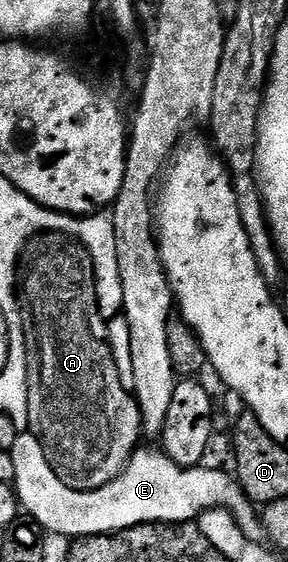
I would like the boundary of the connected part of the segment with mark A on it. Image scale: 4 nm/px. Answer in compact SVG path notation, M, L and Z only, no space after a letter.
M41 232L29 242L24 243L24 252L18 263L18 270L23 275L18 282L18 301L24 329L24 343L28 349L28 430L42 444L44 455L48 457L49 464L62 480L62 484L75 490L97 490L110 484L123 472L124 465L132 459L132 455L138 449L136 441L142 438L142 427L140 409L129 387L120 377L115 356L112 354L112 346L108 342L106 320L100 315L100 307L96 301L96 273L92 267L92 258L88 255L88 249L81 246L79 242L59 232Z

